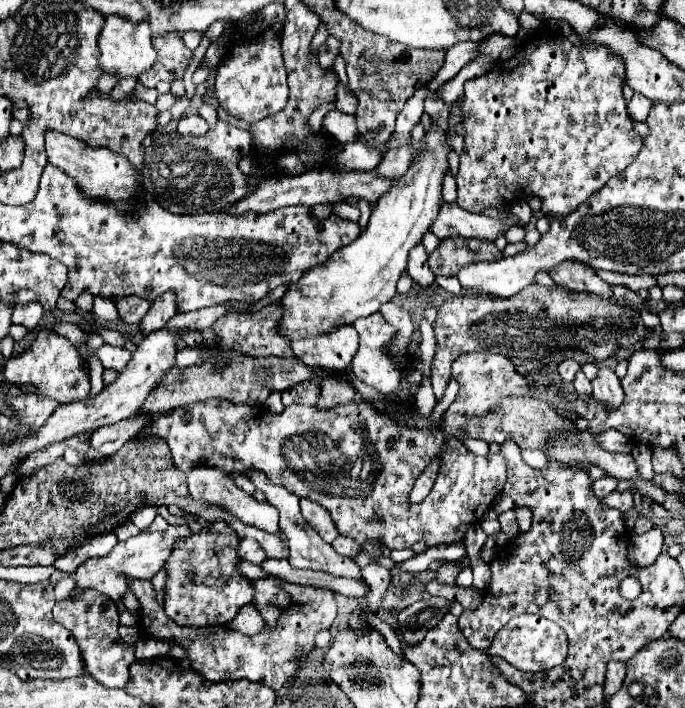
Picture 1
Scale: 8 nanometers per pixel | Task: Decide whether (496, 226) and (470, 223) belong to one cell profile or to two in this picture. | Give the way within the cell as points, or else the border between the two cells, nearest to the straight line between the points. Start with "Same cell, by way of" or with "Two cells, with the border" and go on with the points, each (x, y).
Same cell, by way of (483, 226)

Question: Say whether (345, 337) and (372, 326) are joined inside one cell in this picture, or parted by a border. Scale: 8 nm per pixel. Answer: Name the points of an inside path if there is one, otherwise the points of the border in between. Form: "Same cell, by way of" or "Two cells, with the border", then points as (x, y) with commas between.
Two cells, with the border (351, 369), (352, 360), (354, 359), (354, 356), (356, 355), (356, 352), (359, 348), (359, 336), (352, 325)

